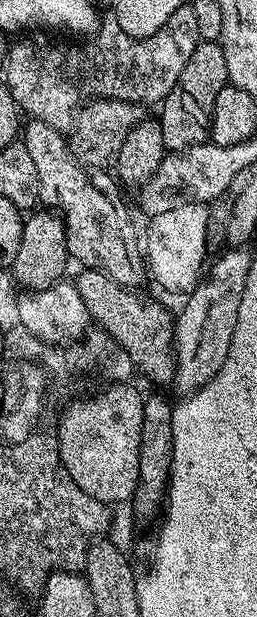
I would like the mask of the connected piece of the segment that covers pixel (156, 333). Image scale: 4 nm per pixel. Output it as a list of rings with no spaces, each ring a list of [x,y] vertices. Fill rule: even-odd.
[[[85,268],[79,271],[73,283],[78,290],[90,319],[108,333],[127,352],[134,369],[155,382],[170,383],[174,376],[176,358],[173,355],[174,317],[161,304],[147,300],[128,286],[111,280],[101,270]]]

